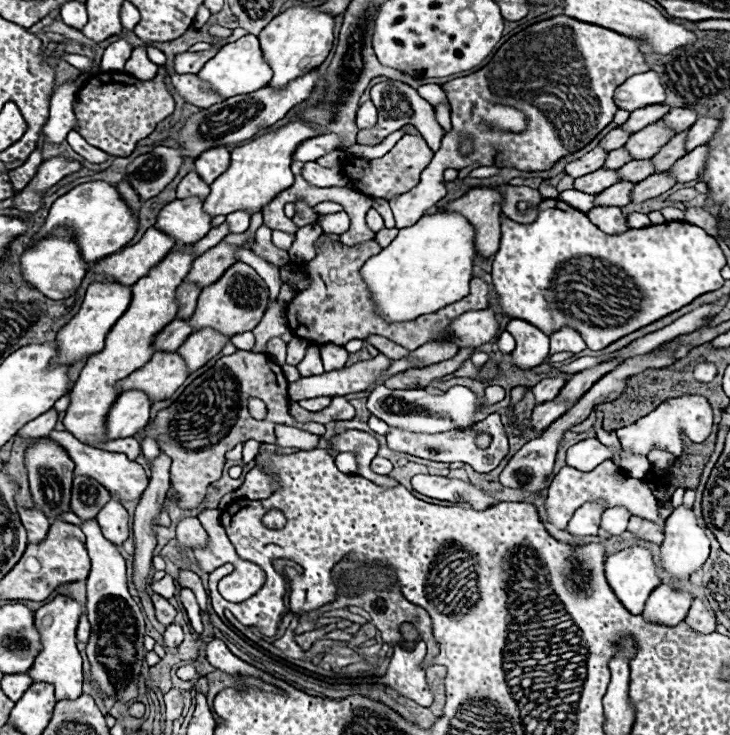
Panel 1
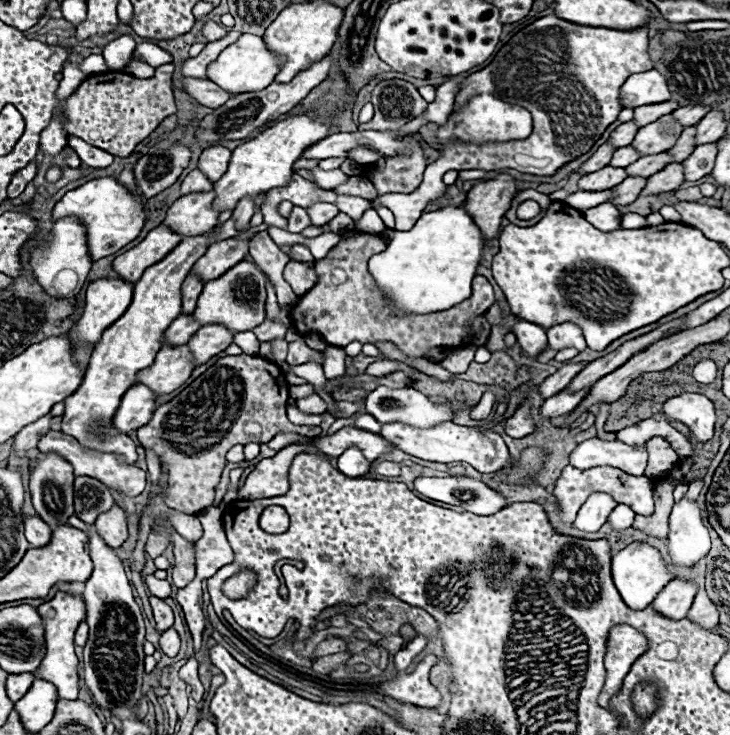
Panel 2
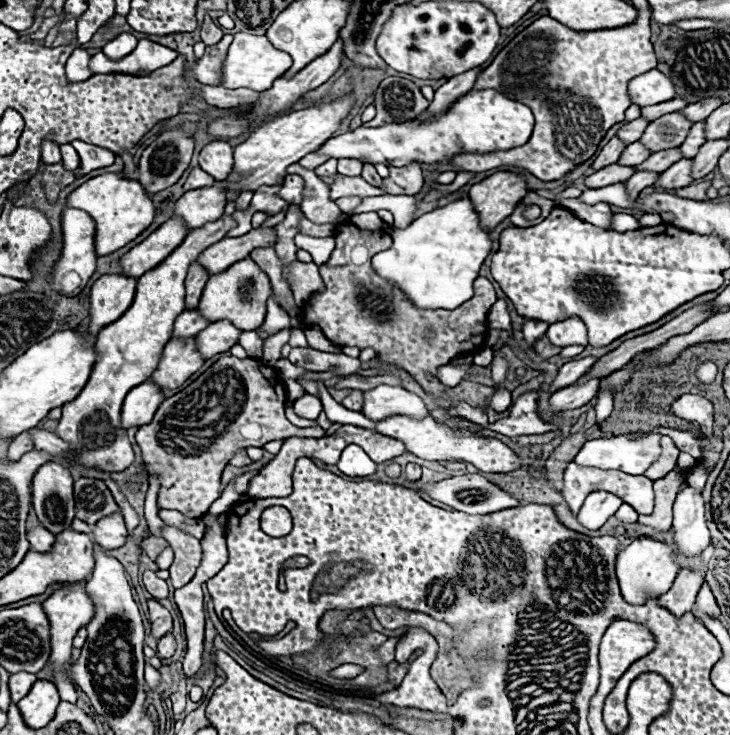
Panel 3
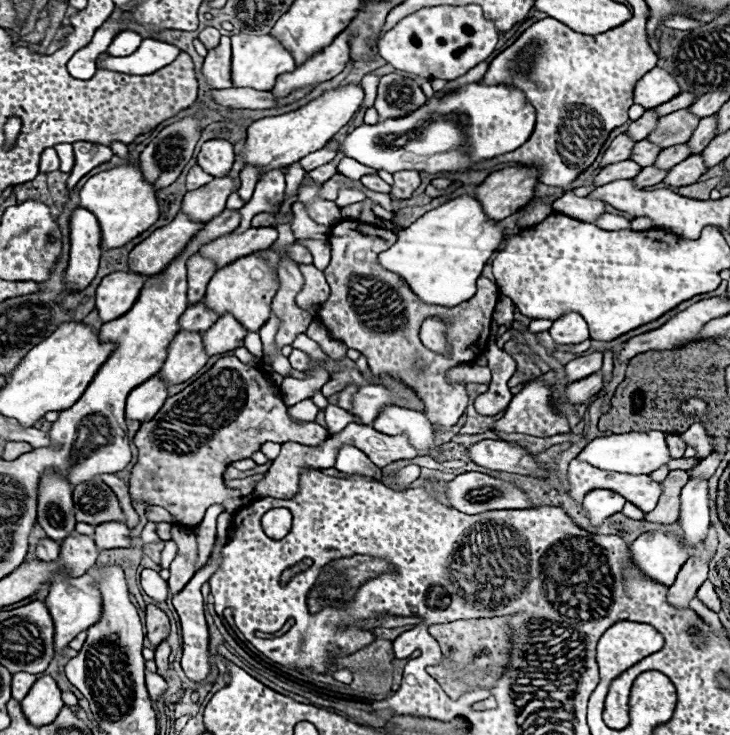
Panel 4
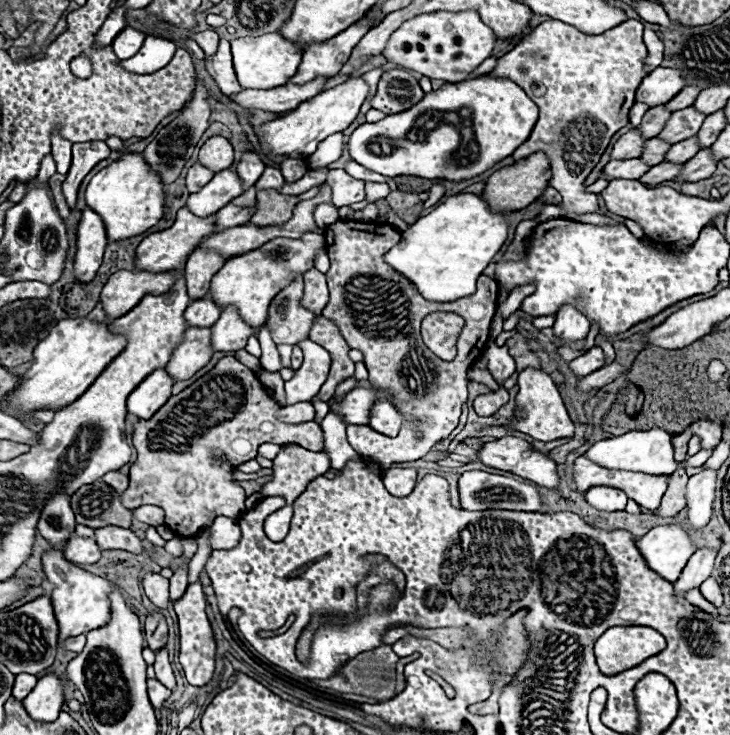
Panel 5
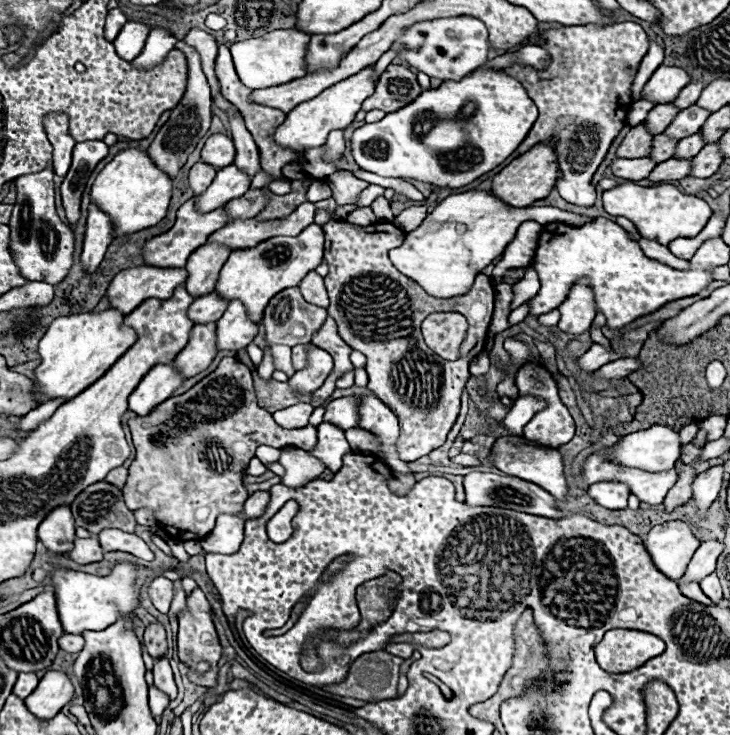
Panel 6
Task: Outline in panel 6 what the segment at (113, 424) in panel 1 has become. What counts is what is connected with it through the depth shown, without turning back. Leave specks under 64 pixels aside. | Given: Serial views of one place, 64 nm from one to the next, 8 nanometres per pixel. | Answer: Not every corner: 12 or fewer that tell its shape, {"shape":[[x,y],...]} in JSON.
{"shape":[[156,364],[128,404],[146,416],[182,384],[170,364]]}

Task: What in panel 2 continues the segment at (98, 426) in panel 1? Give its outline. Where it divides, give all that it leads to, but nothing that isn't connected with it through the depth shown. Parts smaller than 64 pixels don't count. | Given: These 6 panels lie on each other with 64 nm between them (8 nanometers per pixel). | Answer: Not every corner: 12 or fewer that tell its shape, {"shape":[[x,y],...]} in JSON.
{"shape":[[210,232],[182,240],[134,284],[104,330],[62,432],[136,460],[112,424],[136,372],[182,312],[180,286]]}

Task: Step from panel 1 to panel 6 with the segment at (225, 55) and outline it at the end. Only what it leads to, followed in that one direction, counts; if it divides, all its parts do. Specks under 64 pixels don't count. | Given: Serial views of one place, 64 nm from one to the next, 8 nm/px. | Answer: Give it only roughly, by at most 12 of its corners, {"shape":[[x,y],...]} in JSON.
{"shape":[[274,30],[230,46],[240,82],[280,86],[306,76],[310,36]]}

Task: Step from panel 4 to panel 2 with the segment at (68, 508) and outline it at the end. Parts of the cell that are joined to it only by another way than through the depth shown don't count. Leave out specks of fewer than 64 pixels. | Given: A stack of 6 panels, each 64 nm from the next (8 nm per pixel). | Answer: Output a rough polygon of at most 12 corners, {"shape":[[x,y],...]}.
{"shape":[[38,454],[30,494],[52,528],[74,514],[70,462]]}

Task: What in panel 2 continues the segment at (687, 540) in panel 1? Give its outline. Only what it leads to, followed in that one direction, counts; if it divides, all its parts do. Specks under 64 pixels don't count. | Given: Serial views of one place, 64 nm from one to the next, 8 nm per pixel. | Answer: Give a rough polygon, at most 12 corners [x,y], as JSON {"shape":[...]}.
{"shape":[[696,502],[670,514],[668,556],[690,568],[710,552]]}

